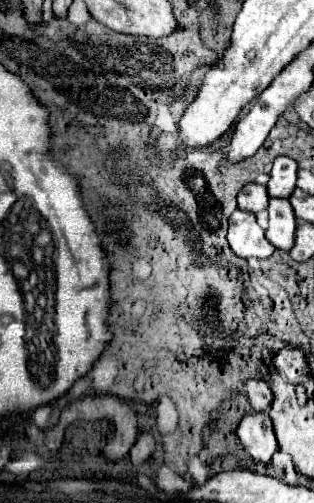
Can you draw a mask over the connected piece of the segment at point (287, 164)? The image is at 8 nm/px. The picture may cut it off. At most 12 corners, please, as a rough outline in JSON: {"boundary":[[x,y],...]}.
{"boundary":[[274,160],[268,194],[290,198],[296,186],[296,160]]}

